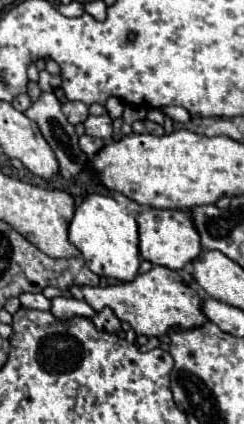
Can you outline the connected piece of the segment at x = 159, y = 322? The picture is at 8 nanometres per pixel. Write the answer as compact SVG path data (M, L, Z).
M154 266L146 274L138 274L136 280L126 284L116 284L106 288L72 286L70 292L74 298L88 302L96 312L100 312L104 306L112 308L112 312L120 320L128 322L136 330L136 334L142 336L164 336L172 330L200 328L202 324L208 322L208 318L202 312L202 302L198 294L190 286L186 286L184 278L176 270L164 266Z

